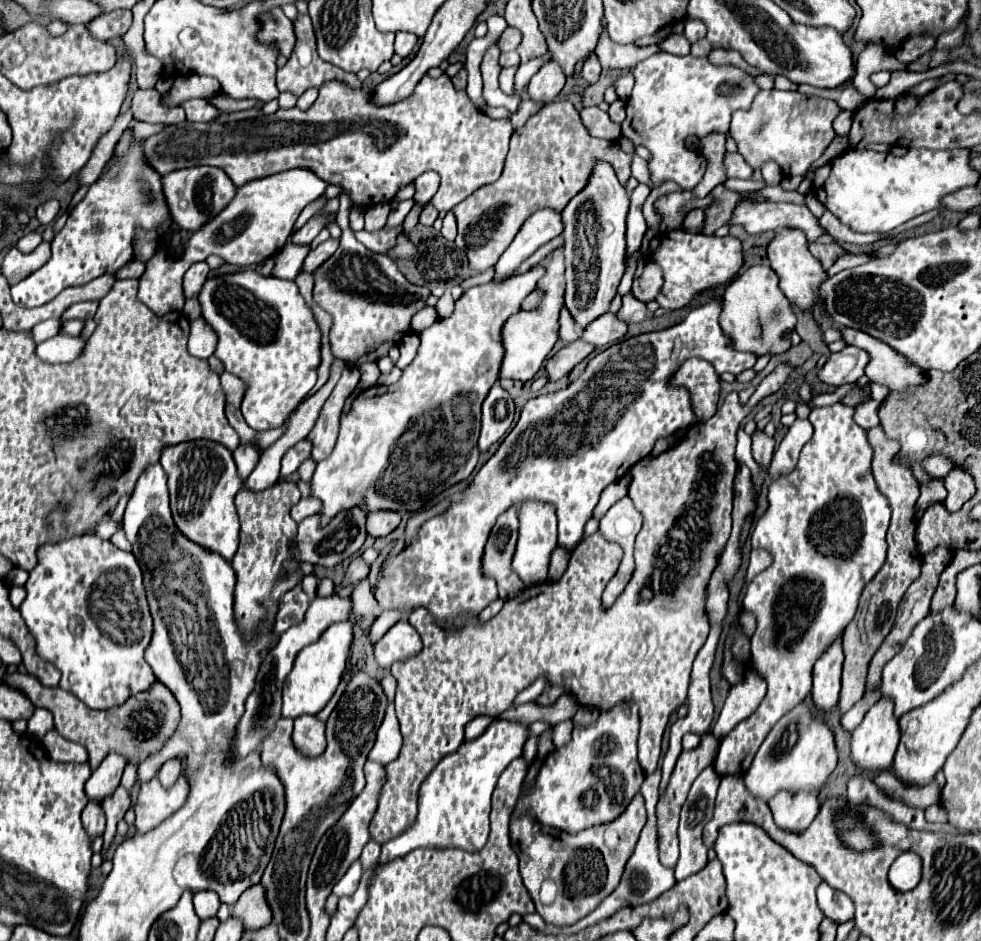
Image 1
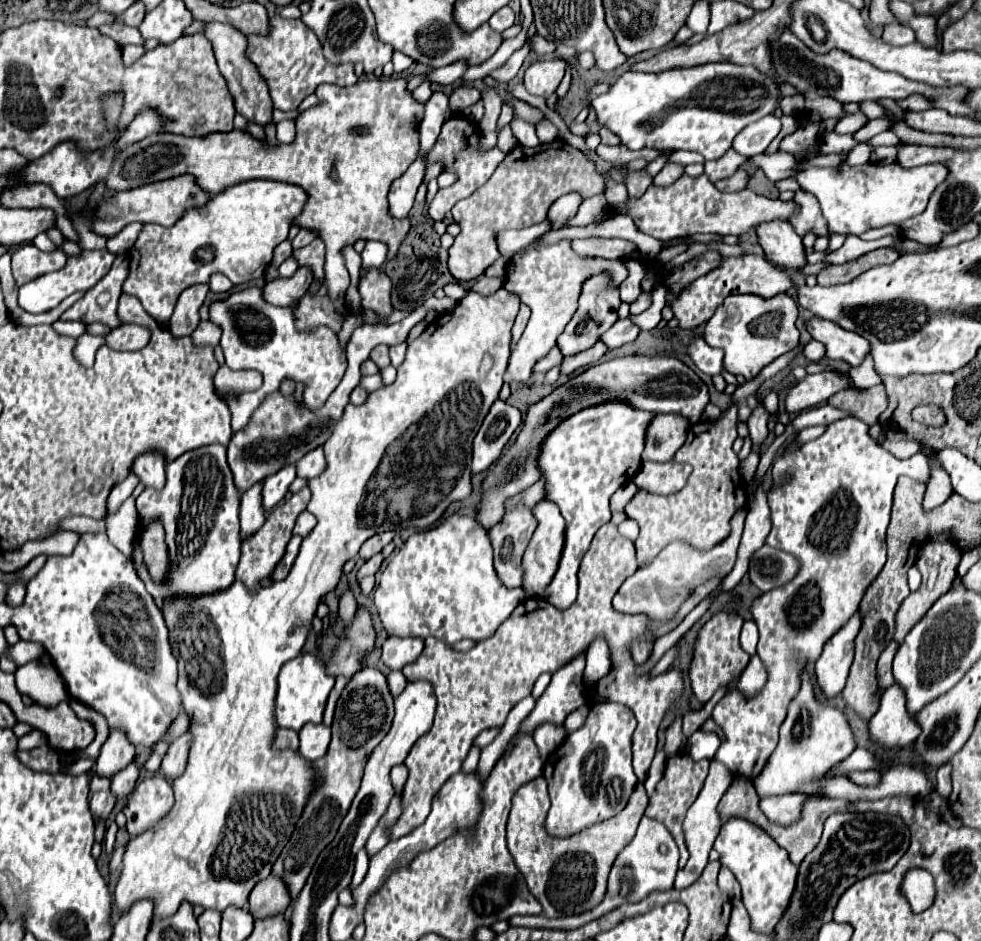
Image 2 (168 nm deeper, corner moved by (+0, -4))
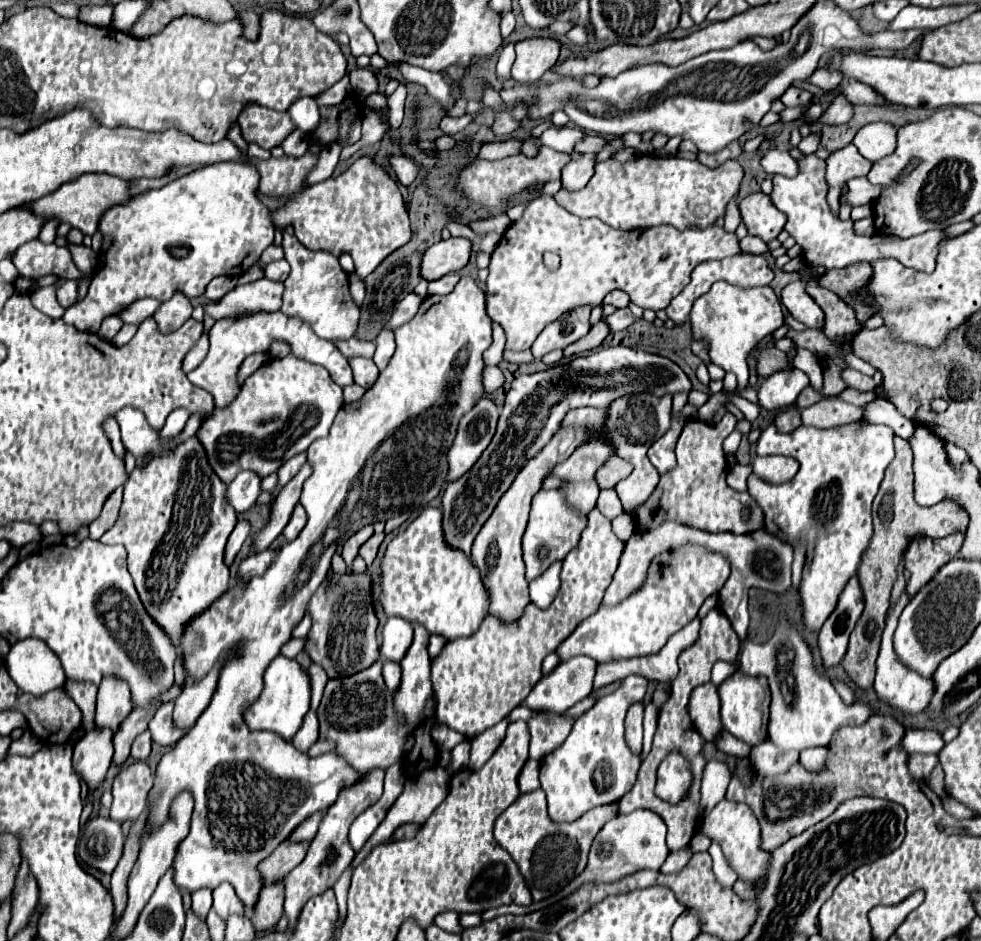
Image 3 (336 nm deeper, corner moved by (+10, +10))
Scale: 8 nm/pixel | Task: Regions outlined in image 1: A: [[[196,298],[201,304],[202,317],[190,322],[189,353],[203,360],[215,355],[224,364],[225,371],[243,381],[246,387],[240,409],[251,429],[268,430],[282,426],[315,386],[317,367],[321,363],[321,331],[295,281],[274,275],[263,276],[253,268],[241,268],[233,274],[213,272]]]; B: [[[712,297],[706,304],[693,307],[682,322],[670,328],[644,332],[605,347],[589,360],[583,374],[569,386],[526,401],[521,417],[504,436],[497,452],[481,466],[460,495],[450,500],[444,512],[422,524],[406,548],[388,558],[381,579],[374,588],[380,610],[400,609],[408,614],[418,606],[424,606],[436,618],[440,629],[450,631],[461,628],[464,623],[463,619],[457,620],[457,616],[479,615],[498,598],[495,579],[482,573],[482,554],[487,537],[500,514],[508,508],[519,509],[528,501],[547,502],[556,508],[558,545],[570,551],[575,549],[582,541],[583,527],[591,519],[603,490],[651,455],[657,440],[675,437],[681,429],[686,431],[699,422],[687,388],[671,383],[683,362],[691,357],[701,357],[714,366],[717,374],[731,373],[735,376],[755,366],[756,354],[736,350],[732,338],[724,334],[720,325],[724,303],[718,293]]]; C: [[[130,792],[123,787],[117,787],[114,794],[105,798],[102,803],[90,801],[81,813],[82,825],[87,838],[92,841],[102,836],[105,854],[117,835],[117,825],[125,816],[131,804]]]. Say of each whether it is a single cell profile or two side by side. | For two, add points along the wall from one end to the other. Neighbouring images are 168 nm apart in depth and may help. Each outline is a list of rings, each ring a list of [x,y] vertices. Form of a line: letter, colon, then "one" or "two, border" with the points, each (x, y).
A: two, border (202, 317), (216, 334), (217, 338), (213, 353)
B: one
C: two, border (101, 803), (100, 806), (105, 819), (102, 835)

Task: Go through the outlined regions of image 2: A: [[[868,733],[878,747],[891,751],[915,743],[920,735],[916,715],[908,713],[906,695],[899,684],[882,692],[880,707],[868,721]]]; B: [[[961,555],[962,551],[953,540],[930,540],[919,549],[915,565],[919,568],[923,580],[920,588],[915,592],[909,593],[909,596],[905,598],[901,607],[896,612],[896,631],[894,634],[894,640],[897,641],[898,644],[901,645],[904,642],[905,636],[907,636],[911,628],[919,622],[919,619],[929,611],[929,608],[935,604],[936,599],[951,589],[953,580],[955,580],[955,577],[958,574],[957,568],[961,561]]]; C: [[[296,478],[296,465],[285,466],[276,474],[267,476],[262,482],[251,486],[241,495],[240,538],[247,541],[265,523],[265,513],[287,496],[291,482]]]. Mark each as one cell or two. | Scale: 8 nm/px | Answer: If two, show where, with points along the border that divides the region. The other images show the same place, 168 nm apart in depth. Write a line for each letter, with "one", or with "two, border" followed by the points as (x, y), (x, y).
A: one
B: one
C: two, border (262, 482), (260, 492), (261, 507), (265, 512)

